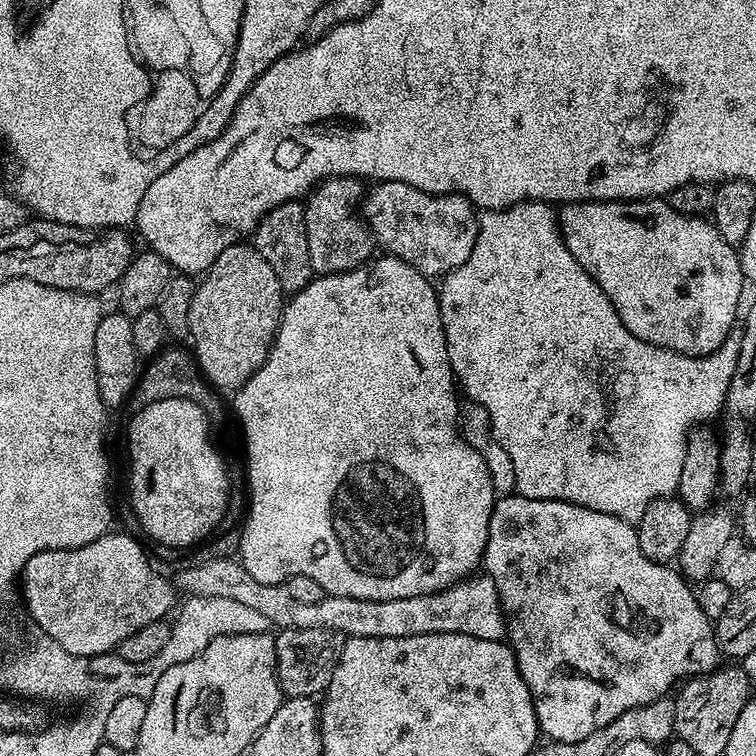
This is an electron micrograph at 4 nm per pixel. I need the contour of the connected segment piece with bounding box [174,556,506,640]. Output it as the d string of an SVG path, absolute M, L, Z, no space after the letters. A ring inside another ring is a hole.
M216 556L193 568L184 568L174 576L174 584L181 593L202 598L234 598L258 610L268 619L273 629L297 628L310 630L324 628L347 638L406 638L418 634L466 634L470 638L504 640L506 617L500 607L500 595L494 582L486 574L473 574L449 588L434 594L393 600L363 600L325 594L322 602L297 602L284 584L258 582L239 559Z

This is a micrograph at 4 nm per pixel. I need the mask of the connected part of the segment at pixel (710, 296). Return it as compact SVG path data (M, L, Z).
M657 198L655 200L591 200L585 204L566 204L559 209L558 227L566 250L570 250L578 266L582 266L582 270L586 270L586 274L590 274L590 278L594 278L598 286L602 286L614 310L618 310L618 318L622 318L622 326L626 326L626 330L630 330L634 338L687 356L709 356L722 346L722 342L726 342L726 338L737 323L736 311L740 308L740 295L743 294L744 288L746 289L746 281L742 274L739 251L728 244L726 238L722 238L722 234L718 234L715 224L698 216L678 214L678 210L671 208L663 199Z

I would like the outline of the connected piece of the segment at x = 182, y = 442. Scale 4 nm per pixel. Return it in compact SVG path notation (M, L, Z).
M162 398L162 402L150 402L135 410L128 424L128 456L132 459L128 488L132 491L132 508L141 526L158 543L168 548L188 548L217 531L227 511L229 469L224 469L224 460L208 437L208 417L194 402L186 398Z

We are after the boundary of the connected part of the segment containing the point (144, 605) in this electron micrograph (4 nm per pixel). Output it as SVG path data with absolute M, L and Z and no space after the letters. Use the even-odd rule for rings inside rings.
M109 530L102 538L86 546L70 550L42 550L26 562L18 581L22 604L28 607L28 616L39 631L49 636L62 650L79 656L107 656L115 653L126 638L138 634L142 626L165 619L177 607L177 589L148 561L144 548L132 536L123 536L117 530Z

